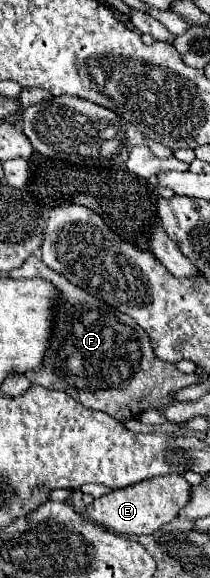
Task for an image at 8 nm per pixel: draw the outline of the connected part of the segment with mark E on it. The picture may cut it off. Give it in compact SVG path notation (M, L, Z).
M183 475L151 477L141 483L117 489L105 497L95 499L87 507L87 513L95 523L99 523L115 533L151 535L179 515L179 509L183 509L189 503L189 493L191 493L191 485L185 481Z

